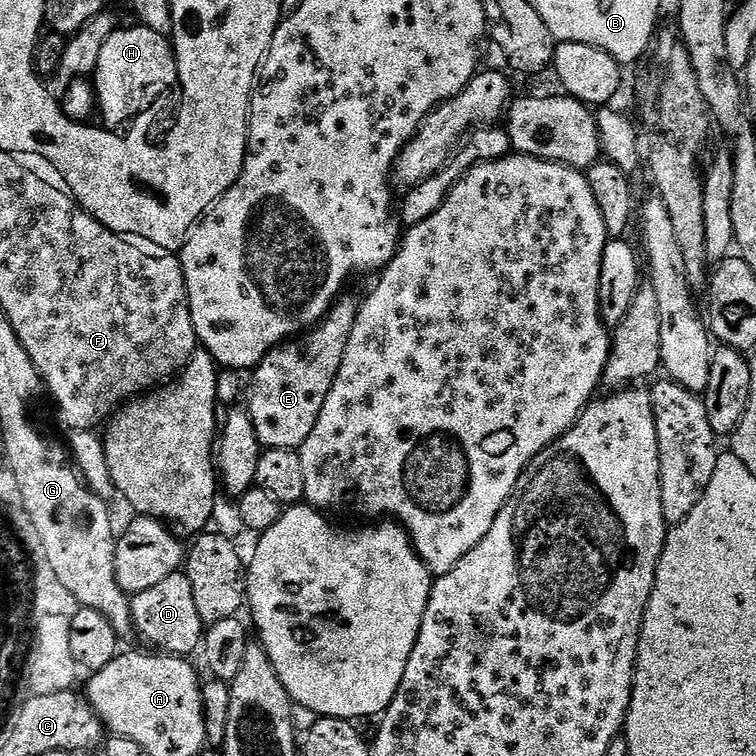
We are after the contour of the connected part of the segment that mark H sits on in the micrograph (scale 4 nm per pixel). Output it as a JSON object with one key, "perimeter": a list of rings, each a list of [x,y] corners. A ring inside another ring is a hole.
{"perimeter":[[[126,30],[126,32],[104,32],[110,34],[110,42],[102,48],[100,56],[100,86],[98,94],[104,104],[106,120],[114,128],[136,128],[146,114],[146,106],[158,102],[164,96],[164,90],[174,80],[176,56],[174,52],[152,32],[146,30]],[[138,88],[146,96],[142,108],[138,104]]]}

